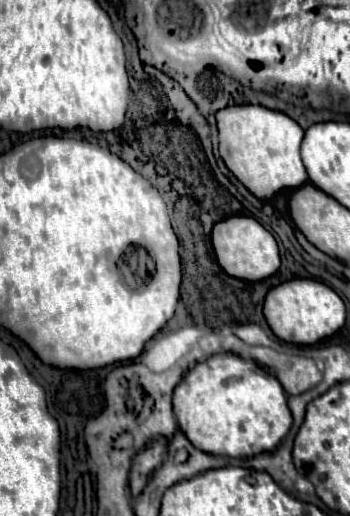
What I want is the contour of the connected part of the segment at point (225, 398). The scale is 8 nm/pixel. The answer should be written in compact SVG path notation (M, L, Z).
M214 354L206 362L196 364L174 390L174 412L178 416L180 430L198 450L232 458L250 458L262 452L274 452L292 426L282 384L260 364L236 354Z

